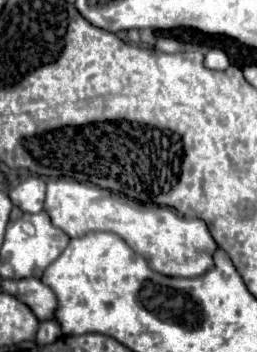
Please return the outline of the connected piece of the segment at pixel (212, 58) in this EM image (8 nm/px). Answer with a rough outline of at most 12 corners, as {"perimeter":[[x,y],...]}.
{"perimeter":[[211,48],[203,60],[205,68],[225,70],[229,58],[223,50]]}

